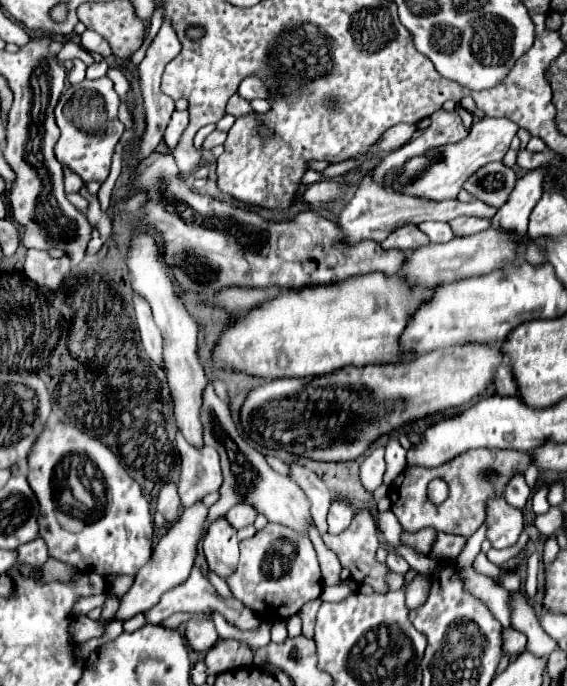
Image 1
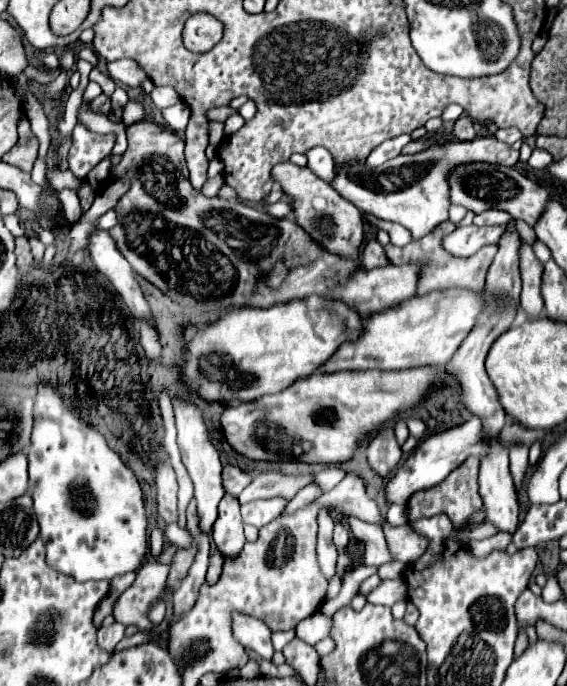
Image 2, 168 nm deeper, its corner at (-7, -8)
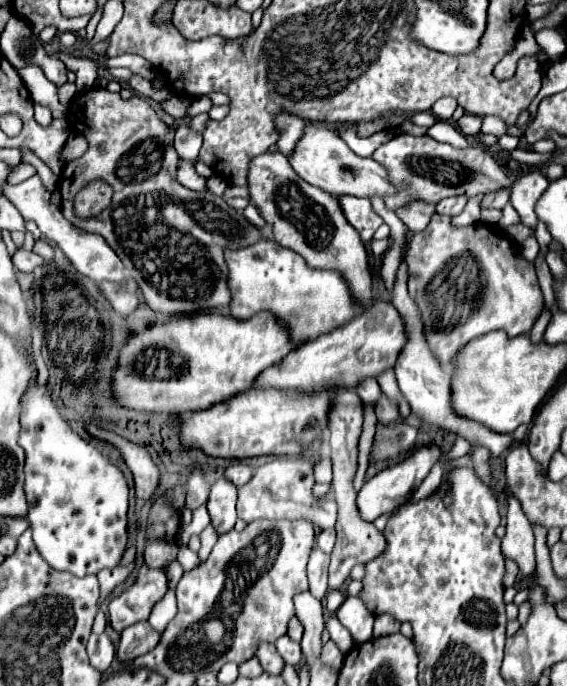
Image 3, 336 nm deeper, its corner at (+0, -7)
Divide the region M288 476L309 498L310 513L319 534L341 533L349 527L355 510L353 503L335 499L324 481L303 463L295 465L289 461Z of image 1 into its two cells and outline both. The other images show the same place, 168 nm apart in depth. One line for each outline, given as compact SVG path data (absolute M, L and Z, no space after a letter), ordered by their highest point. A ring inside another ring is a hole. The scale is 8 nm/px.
M292 460L288 464L288 476L295 481L301 489L304 489L310 501L310 513L313 516L319 534L328 532L326 517L331 502L334 499L332 492L325 485L324 481L318 477L313 470L309 470L305 464L295 465Z
M334 498L326 517L328 533L341 533L341 531L347 529L352 521L354 510L355 505L353 505L353 503Z

